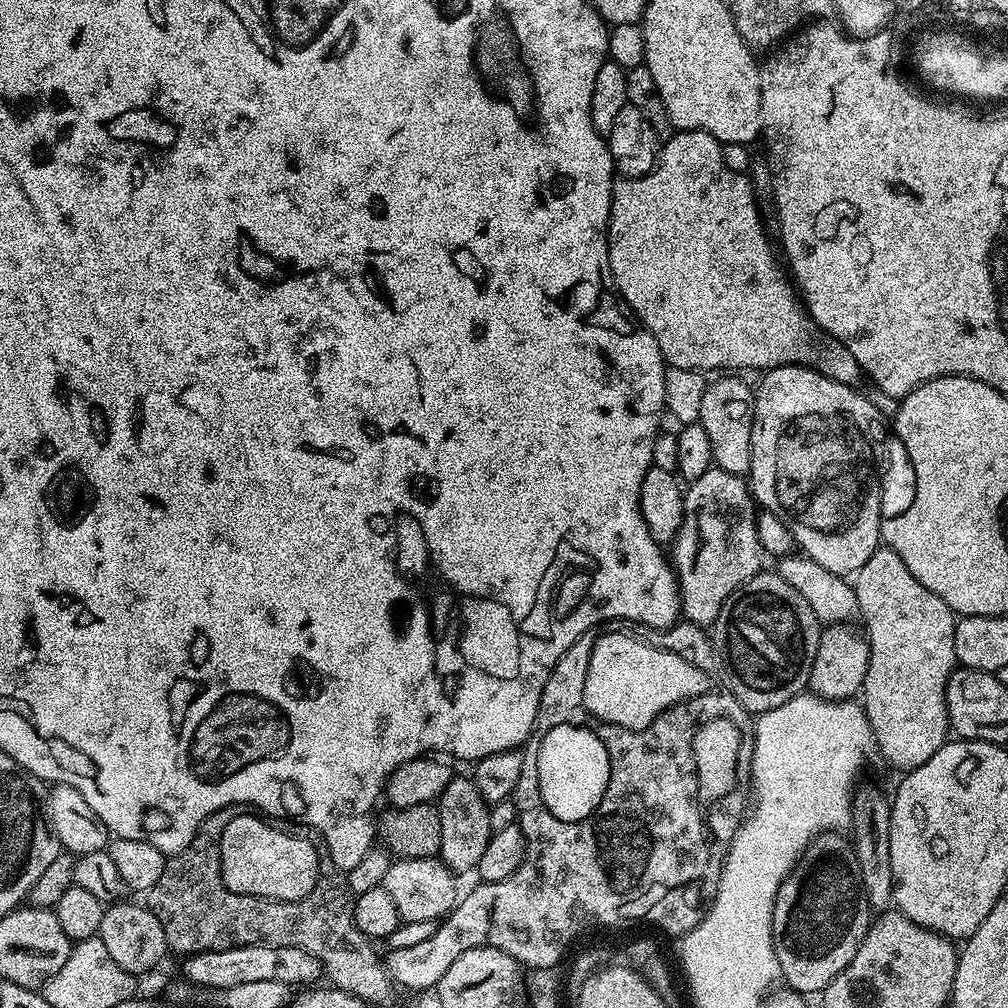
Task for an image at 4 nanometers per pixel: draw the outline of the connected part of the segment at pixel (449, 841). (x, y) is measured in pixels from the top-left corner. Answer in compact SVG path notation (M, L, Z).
M471 775L456 776L449 779L446 790L438 801L440 821L442 822L442 846L438 853L446 867L452 872L463 874L472 872L482 862L482 853L486 842L490 842L493 830L490 826L492 817L488 801L482 798L475 779Z

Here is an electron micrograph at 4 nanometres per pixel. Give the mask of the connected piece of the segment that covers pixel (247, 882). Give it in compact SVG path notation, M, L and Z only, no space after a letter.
M238 812L226 824L220 839L220 869L224 885L232 893L298 901L317 884L322 856L306 838L282 832L263 822L259 815Z

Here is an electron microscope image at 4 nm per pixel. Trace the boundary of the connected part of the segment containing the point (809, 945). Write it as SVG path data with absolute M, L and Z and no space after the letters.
M832 830L817 836L797 860L796 867L784 879L776 895L772 941L780 963L780 975L785 981L788 979L787 987L801 994L823 993L835 976L850 966L850 958L854 958L869 930L868 912L870 913L868 895L864 893L864 882L853 841L847 835Z

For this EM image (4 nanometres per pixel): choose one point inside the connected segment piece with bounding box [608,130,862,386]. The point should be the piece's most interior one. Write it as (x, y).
(689, 254)

